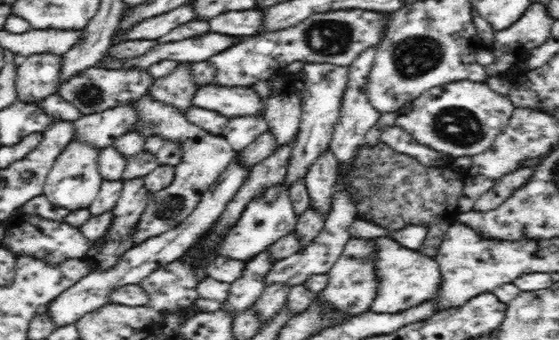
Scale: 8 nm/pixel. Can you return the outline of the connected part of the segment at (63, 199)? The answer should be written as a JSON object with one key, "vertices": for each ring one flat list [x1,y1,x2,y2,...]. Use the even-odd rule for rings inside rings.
{"vertices":[[73,140,55,159,53,168,49,170,43,195,54,205,67,210,85,209,97,198,101,184,104,182,97,167,101,149]]}

